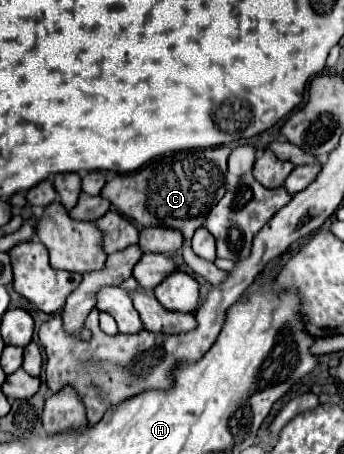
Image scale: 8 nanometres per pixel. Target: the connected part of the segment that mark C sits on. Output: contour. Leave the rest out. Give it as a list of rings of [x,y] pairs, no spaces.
[[[219,146],[161,156],[133,174],[115,176],[109,180],[103,186],[101,196],[107,198],[123,216],[135,220],[141,226],[167,224],[169,228],[181,230],[185,240],[191,240],[193,232],[203,226],[209,208],[215,204],[217,190],[225,184],[225,172],[219,168],[219,162],[227,162],[229,154],[229,146]]]

